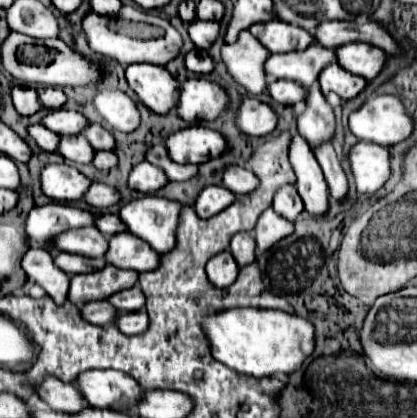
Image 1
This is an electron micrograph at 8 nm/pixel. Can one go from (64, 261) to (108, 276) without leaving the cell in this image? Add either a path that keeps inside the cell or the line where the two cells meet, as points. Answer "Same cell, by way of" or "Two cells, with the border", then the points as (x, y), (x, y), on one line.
Two cells, with the border (72, 276), (100, 271), (101, 269), (103, 269), (103, 267), (105, 267), (106, 264)

